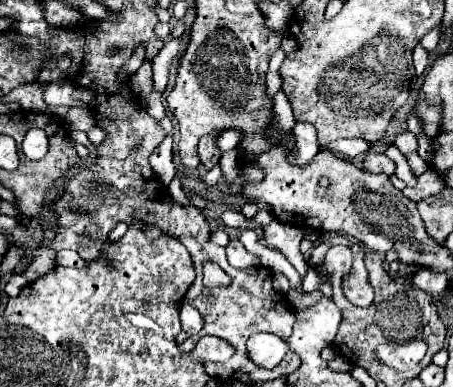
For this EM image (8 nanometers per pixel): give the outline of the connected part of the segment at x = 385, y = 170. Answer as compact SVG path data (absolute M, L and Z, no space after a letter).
M369 152L363 168L365 168L367 172L373 172L373 174L387 174L387 176L395 174L395 162L389 160L385 154Z

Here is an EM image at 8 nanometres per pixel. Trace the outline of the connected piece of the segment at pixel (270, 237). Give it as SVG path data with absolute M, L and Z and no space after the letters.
M273 220L269 226L263 228L263 240L267 246L279 250L303 278L308 270L308 265L303 260L303 254L299 252L299 242L303 240L303 230L283 224L279 220Z

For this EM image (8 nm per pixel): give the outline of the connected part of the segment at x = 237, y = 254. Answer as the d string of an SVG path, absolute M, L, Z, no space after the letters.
M231 240L229 246L225 248L227 250L227 262L233 266L233 268L253 268L253 266L259 266L259 256L251 254L245 250L245 246L239 242L239 240Z

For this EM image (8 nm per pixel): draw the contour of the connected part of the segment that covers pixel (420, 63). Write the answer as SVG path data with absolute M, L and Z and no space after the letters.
M417 44L415 52L413 52L413 60L415 60L415 72L417 72L417 76L421 76L421 74L425 72L425 68L427 68L429 52L427 52L427 50L425 50L421 44Z

